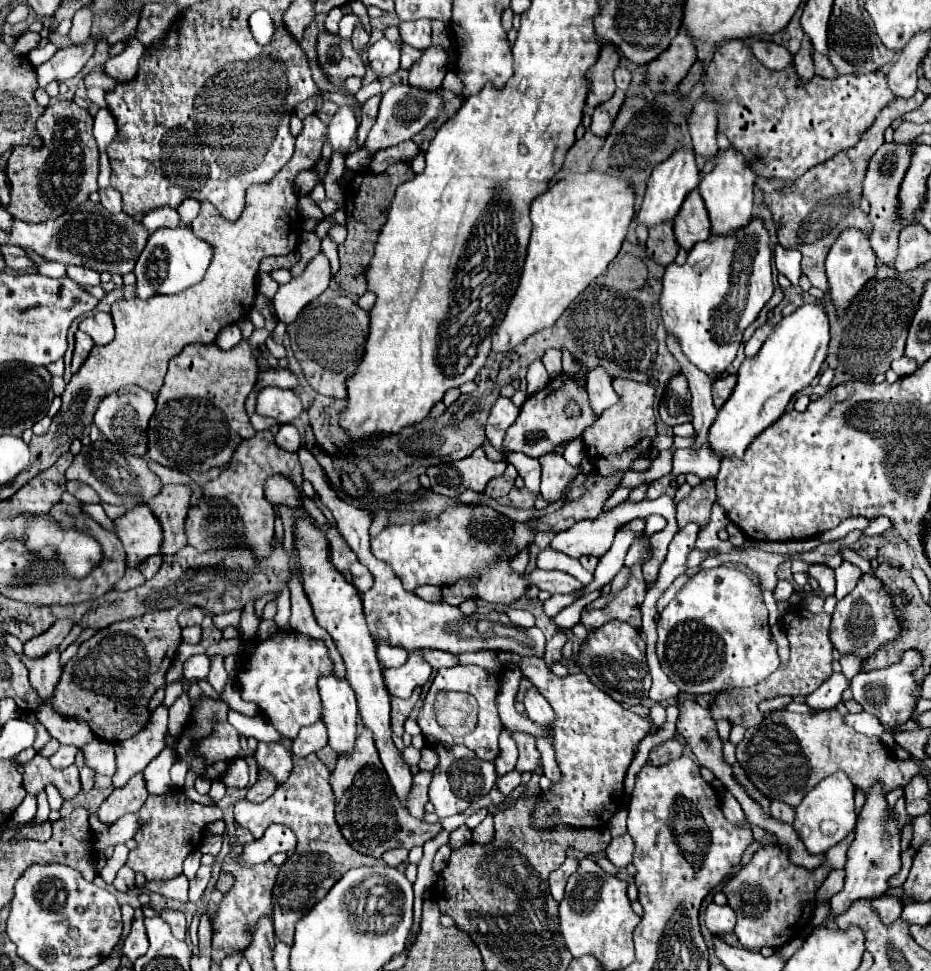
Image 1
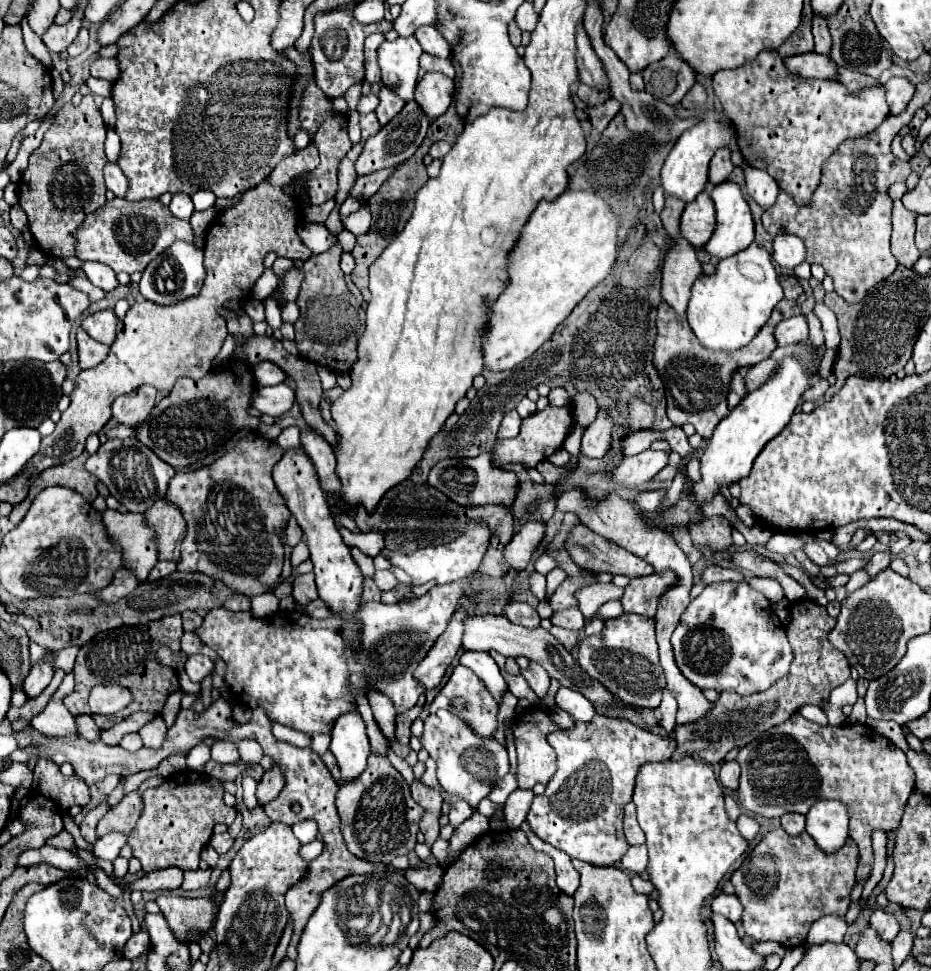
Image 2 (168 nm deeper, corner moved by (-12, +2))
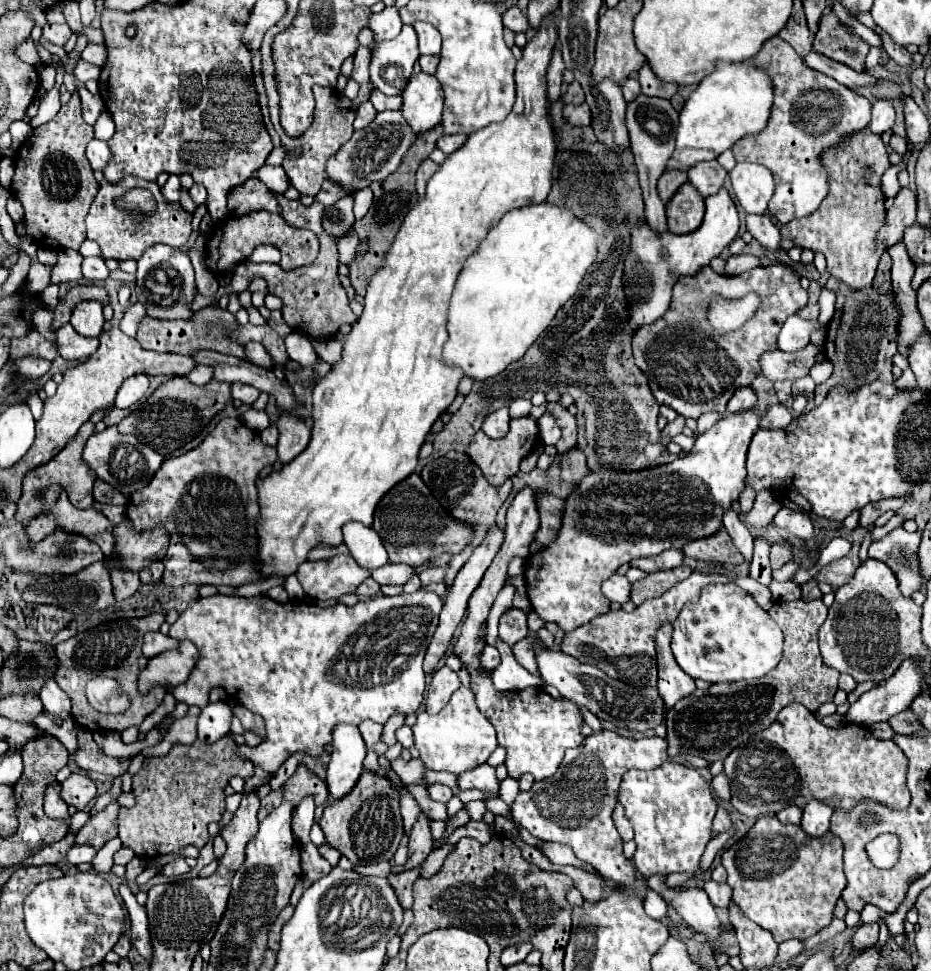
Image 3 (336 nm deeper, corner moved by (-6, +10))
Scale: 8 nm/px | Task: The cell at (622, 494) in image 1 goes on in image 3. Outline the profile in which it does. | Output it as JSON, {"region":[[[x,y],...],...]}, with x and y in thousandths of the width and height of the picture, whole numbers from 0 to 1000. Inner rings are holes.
{"region":[[[770,424],[758,425],[749,433],[749,449],[763,442],[771,433],[778,429],[778,426]]]}

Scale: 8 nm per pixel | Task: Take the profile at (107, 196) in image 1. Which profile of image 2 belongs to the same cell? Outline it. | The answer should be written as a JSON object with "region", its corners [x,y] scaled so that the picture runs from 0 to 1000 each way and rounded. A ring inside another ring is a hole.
{"region":[[[114,169],[112,171],[112,185],[114,185],[114,194],[122,198],[122,202],[133,204],[135,196],[137,196],[137,185],[131,179],[131,175],[127,173],[127,169]]]}

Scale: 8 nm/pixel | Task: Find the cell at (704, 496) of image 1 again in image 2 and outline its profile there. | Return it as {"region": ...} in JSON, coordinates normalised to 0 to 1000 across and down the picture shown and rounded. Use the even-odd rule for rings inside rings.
{"region":[[[776,531],[754,533],[752,538],[741,540],[741,552],[748,564],[763,562],[767,568],[776,568],[786,562],[786,544],[784,538]]]}

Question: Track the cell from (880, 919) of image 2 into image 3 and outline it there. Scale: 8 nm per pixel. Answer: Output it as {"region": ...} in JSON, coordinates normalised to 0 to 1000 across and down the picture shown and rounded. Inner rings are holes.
{"region":[[[924,952],[915,966],[915,976],[924,980],[939,974],[941,968],[943,968],[943,952]]]}

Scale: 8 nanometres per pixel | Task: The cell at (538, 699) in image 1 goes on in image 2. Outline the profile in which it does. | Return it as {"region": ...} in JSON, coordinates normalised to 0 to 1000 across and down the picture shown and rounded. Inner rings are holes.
{"region":[[[571,682],[567,690],[561,690],[561,696],[567,700],[569,709],[576,713],[576,717],[578,717],[580,721],[584,721],[584,719],[589,717],[589,709],[591,709],[591,696],[589,696],[589,692],[586,692],[586,690],[584,690],[580,684]]]}

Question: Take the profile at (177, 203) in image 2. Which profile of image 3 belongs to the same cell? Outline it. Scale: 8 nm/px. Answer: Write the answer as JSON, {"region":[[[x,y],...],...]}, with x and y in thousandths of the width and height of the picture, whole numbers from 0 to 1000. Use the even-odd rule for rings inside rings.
{"region":[[[183,181],[180,187],[172,194],[176,204],[185,206],[185,208],[191,208],[193,206],[193,183],[191,181]]]}

